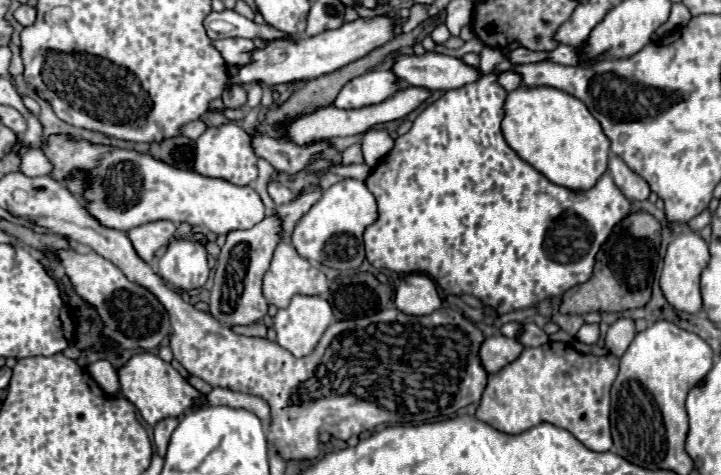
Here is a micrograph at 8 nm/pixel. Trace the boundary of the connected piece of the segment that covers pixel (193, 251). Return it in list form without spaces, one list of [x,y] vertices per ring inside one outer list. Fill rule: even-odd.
[[[172,241],[158,261],[158,275],[180,289],[202,289],[208,275],[208,253],[194,241]]]

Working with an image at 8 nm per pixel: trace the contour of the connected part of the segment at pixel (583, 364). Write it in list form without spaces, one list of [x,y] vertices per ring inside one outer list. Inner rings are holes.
[[[568,343],[526,347],[514,363],[488,377],[476,417],[510,435],[546,421],[570,431],[592,451],[610,451],[610,387],[616,375],[618,359],[614,355],[582,355]]]

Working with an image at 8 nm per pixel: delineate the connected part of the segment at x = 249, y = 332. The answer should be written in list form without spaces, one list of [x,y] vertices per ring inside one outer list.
[[[262,321],[250,325],[250,327],[234,327],[236,333],[246,335],[246,337],[266,337],[266,325]]]

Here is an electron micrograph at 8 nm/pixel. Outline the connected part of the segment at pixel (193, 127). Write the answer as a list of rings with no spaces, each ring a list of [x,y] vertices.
[[[190,121],[190,123],[186,123],[184,127],[180,127],[180,135],[188,137],[188,139],[192,139],[192,141],[196,141],[204,131],[206,131],[206,125],[204,125],[202,121]]]

